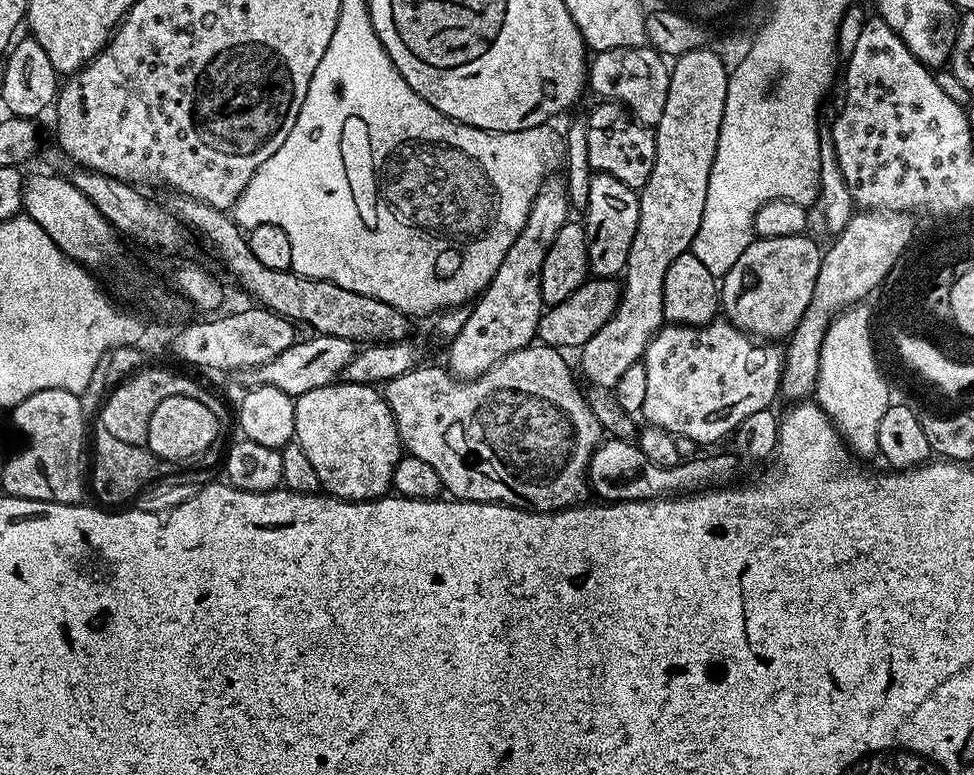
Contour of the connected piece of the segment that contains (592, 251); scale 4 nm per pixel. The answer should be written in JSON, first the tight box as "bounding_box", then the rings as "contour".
{"bounding_box":[582,172,640,278],"contour":[[[605,172],[595,173],[589,182],[588,208],[582,212],[582,223],[586,234],[588,270],[596,278],[616,278],[623,273],[626,258],[630,258],[630,242],[638,230],[640,217],[639,191],[626,182],[618,182]]]}

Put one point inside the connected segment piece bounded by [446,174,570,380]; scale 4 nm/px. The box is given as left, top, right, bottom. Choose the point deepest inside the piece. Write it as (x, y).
(506, 316)

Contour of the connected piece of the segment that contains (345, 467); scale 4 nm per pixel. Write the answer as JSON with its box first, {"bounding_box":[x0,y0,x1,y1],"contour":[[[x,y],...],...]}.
{"bounding_box":[295,382,402,500],"contour":[[[333,382],[295,397],[295,402],[295,443],[306,450],[306,458],[310,458],[314,465],[320,487],[327,495],[337,496],[340,500],[377,500],[379,496],[389,495],[394,470],[402,455],[402,445],[392,411],[379,387]]]}

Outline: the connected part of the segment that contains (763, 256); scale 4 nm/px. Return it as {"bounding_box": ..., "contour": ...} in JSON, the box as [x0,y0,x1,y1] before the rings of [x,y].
{"bounding_box":[719,234,822,338],"contour":[[[805,234],[803,236],[787,236],[786,238],[766,238],[765,240],[756,238],[753,239],[750,246],[746,246],[746,250],[742,250],[742,258],[738,258],[738,262],[734,262],[734,266],[730,266],[730,270],[722,277],[722,283],[719,285],[723,315],[731,320],[734,327],[742,329],[742,331],[747,332],[753,338],[780,338],[776,336],[787,338],[791,336],[800,319],[806,314],[806,306],[810,306],[810,298],[814,294],[814,286],[816,285],[818,270],[820,269],[822,248],[819,248],[810,237],[811,235]]]}

